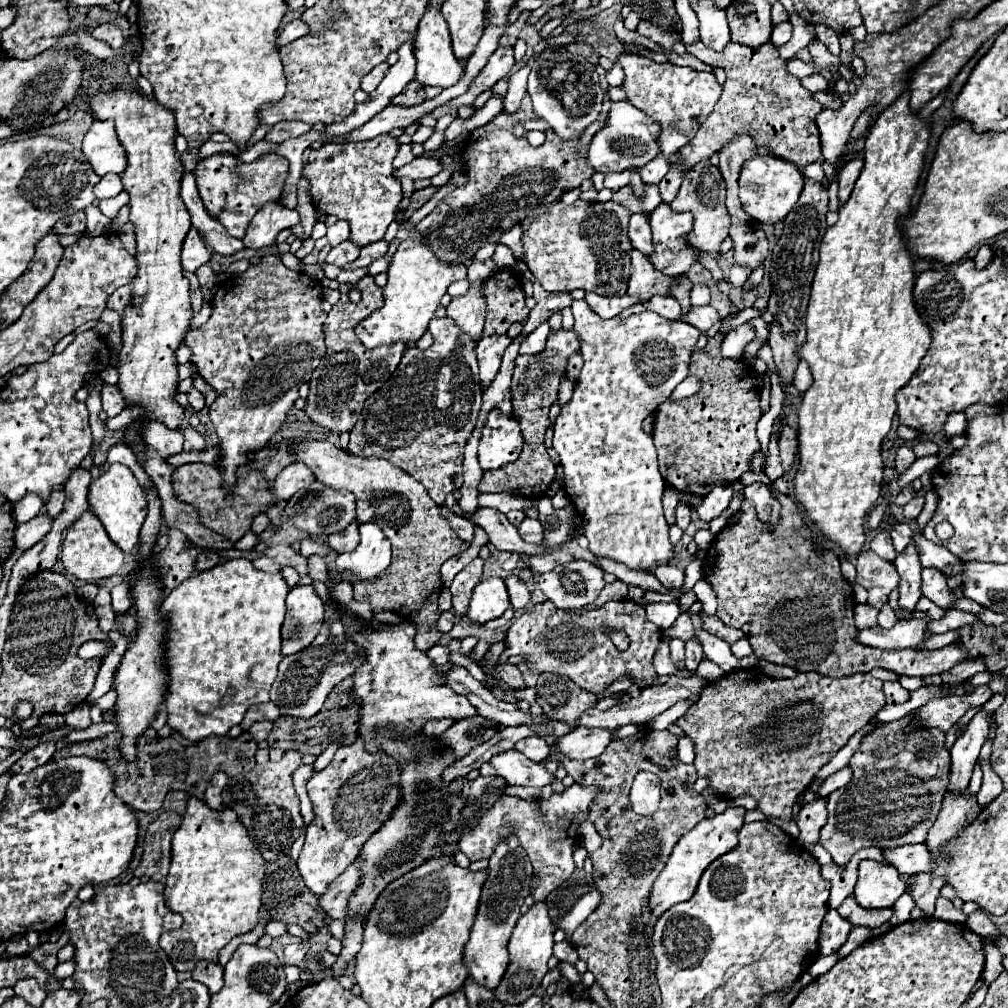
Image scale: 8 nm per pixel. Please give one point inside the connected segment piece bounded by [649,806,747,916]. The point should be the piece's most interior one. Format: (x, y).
(709, 839)

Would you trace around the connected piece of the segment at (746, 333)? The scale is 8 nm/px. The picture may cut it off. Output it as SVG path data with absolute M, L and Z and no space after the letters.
M749 322L747 324L741 324L741 326L737 326L737 330L731 330L725 336L725 340L721 344L721 348L723 348L721 352L723 352L725 358L740 360L744 354L746 345L754 338L755 330L753 330L753 326Z

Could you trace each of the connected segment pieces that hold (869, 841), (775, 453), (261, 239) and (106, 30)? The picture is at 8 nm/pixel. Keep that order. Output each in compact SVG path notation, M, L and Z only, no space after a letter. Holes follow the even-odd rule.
M909 716L891 724L881 724L869 738L861 742L859 750L849 762L849 768L853 770L851 784L829 794L829 822L823 826L819 842L833 856L835 864L847 864L855 852L867 846L897 848L903 844L919 844L927 838L927 832L939 814L949 782L949 752L945 748L945 734L941 730L909 730L909 724L913 724ZM877 740L879 744L885 740L887 746L879 748L877 754L871 754L871 748L877 746Z
M775 434L771 436L765 474L767 474L767 478L769 478L771 482L775 482L777 478L781 478L781 476L783 476L783 466L781 466L781 460L779 460L779 446L777 446L777 438L775 438Z
M267 202L267 206L263 206L263 210L259 210L251 220L243 236L243 244L251 250L263 250L275 242L281 230L299 224L299 220L297 210L289 210L279 202Z
M105 23L103 26L99 26L95 32L93 32L95 38L101 38L105 40L111 48L121 48L125 44L125 34L121 32L119 26L113 26L111 23Z

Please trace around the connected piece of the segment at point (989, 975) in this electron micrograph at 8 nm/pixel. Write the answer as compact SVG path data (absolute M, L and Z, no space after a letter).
M984 938L986 965L983 972L983 981L989 986L1004 971L1002 965L1003 956L999 950L989 942L988 938Z

